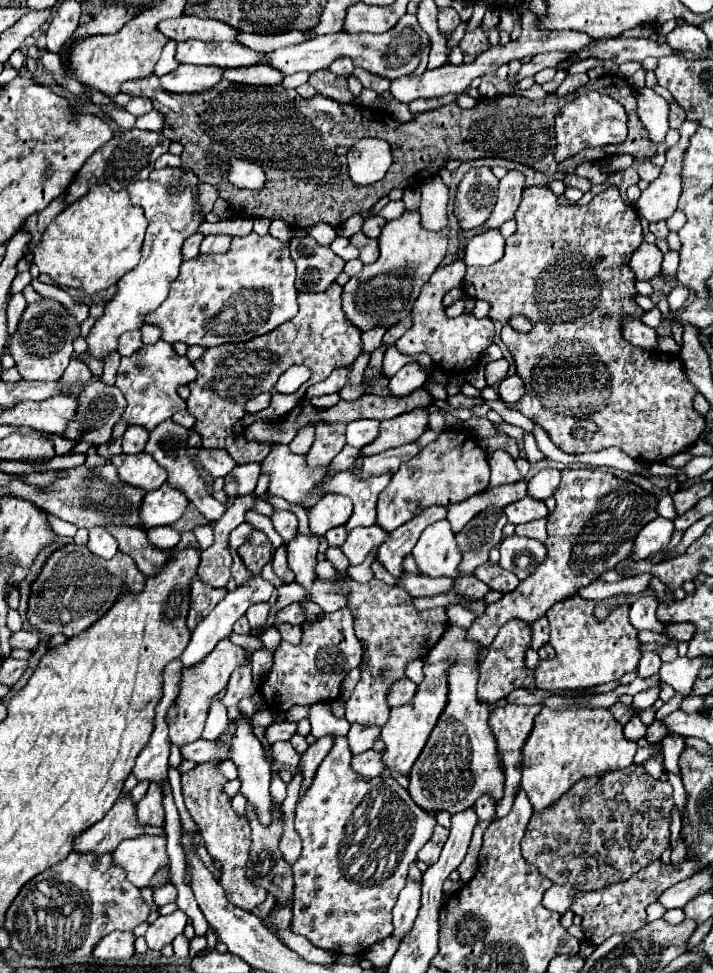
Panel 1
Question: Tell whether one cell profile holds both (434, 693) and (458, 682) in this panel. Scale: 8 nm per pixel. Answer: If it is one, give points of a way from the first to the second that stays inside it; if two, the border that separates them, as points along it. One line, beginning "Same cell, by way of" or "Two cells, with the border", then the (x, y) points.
Two cells, with the border (412, 770), (413, 764), (423, 751), (447, 703), (448, 686), (445, 674), (451, 662), (442, 661), (434, 664), (425, 664)

